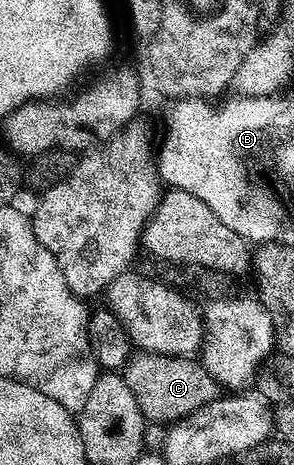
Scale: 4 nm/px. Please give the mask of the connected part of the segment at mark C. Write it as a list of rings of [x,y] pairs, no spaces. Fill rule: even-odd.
[[[132,354],[122,377],[129,389],[133,389],[133,397],[137,397],[137,405],[141,405],[143,418],[152,424],[174,425],[206,403],[212,403],[221,391],[219,384],[206,371],[202,362],[175,355]]]

